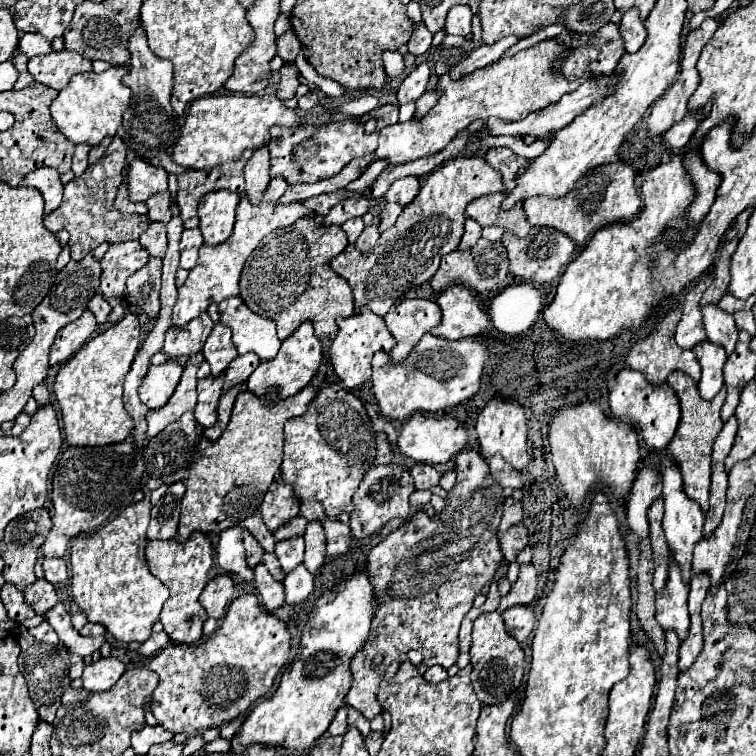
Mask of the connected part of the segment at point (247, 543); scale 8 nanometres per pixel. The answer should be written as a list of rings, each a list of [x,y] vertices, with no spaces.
[[[244,529],[244,547],[246,547],[246,561],[250,567],[256,567],[262,561],[264,549],[258,545],[258,541],[254,541],[254,537]]]

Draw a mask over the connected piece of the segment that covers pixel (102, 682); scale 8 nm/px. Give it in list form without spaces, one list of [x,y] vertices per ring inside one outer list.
[[[116,657],[98,659],[96,663],[90,663],[84,669],[84,675],[82,675],[84,689],[90,693],[108,691],[122,677],[122,673],[124,673],[124,663],[118,661]]]

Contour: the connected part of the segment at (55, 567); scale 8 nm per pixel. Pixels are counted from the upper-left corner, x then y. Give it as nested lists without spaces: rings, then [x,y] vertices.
[[[42,559],[42,567],[48,583],[64,583],[68,579],[68,569],[64,559]]]

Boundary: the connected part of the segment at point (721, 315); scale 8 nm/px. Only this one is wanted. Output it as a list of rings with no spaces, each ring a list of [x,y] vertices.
[[[716,305],[702,307],[702,315],[704,315],[704,327],[708,339],[716,345],[722,345],[730,355],[738,341],[738,329],[734,325],[734,317],[730,317],[730,313],[718,309]]]

